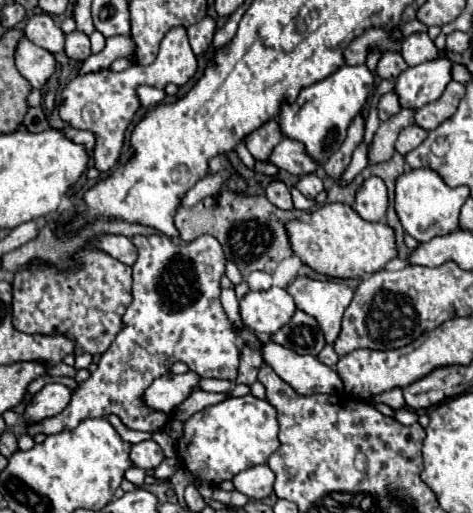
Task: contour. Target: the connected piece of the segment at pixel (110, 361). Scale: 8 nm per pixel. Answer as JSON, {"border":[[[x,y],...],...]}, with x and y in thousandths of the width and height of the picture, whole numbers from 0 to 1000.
{"border":[[[349,458],[281,462],[294,505],[281,517],[281,591],[260,614],[264,637],[214,692],[192,735],[150,762],[150,786],[116,813],[57,832],[61,848],[112,848],[159,836],[184,813],[247,809],[268,836],[336,840],[362,821],[357,805],[323,801],[307,789],[307,758],[362,712],[383,704],[425,735],[497,743],[505,715],[505,661],[467,602],[463,544],[476,536],[476,497],[467,474],[446,458],[425,458],[400,474],[362,470]]]}

